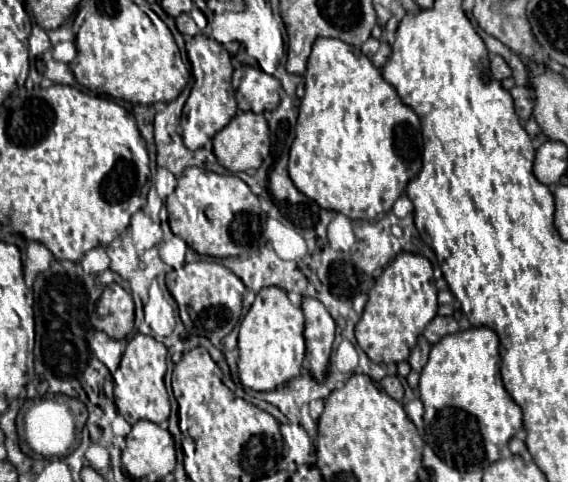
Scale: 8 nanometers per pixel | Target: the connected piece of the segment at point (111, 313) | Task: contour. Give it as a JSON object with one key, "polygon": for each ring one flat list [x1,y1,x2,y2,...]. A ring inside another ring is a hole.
{"polygon":[[119,284,105,286,95,316,91,324,105,332,109,338,123,340,133,330,133,318,135,318,135,306,131,294,127,294]]}

